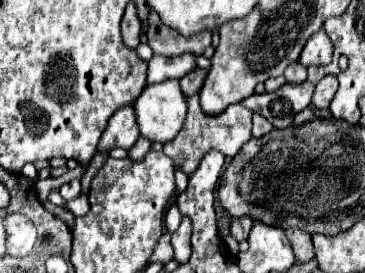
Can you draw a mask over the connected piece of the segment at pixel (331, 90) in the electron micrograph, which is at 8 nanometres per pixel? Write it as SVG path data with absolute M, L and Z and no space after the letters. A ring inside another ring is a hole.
M329 74L325 76L317 86L315 86L315 92L313 92L313 98L311 98L311 104L317 108L317 110L325 110L329 106L329 102L333 100L335 92L337 92L337 76Z

